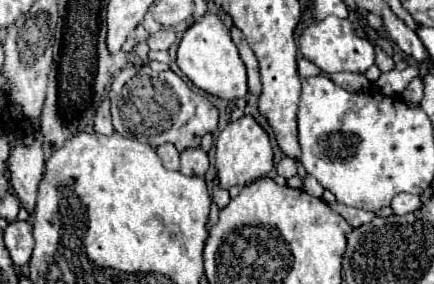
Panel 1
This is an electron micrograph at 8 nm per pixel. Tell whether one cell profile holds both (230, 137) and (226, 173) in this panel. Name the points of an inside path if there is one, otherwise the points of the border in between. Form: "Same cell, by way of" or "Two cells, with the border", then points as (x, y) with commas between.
Same cell, by way of (229, 154)

